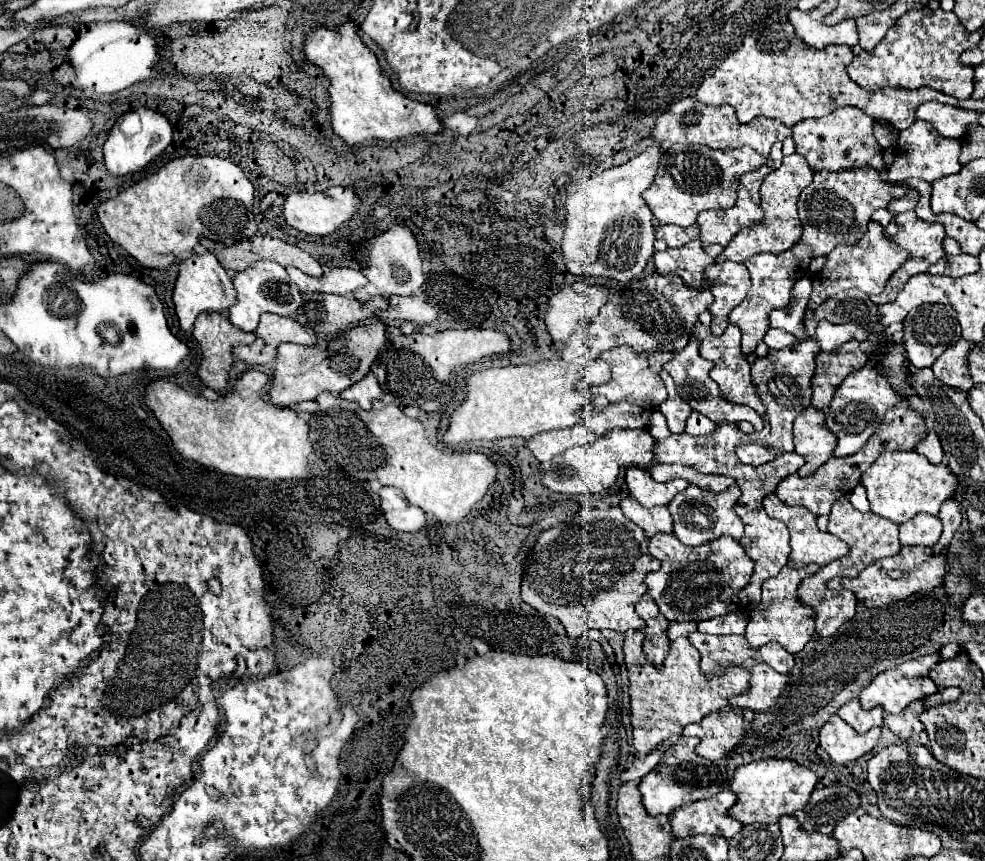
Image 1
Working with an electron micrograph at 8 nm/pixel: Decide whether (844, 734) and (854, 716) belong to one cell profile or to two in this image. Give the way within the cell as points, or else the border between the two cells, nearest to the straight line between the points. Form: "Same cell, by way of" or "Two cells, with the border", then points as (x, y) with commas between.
Two cells, with the border (836, 715), (847, 722), (859, 734), (866, 734), (874, 727), (881, 727)

